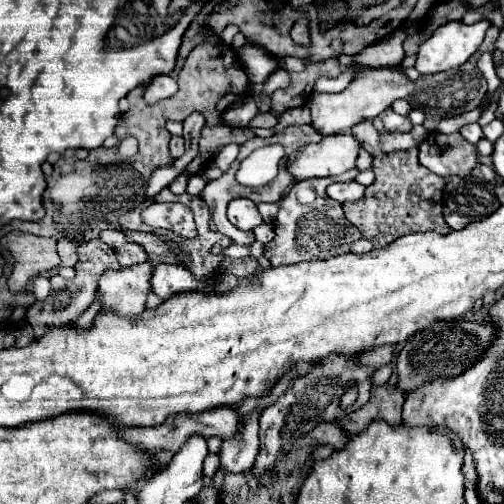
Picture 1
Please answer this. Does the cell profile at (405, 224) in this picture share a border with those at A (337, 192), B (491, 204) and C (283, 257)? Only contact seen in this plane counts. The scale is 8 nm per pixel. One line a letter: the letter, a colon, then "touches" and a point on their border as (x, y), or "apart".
A: touches (358, 199)
B: touches (442, 206)
C: touches (350, 222)

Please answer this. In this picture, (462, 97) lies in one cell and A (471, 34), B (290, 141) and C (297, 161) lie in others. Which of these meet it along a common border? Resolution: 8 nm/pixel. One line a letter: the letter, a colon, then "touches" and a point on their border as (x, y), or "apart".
A: touches (448, 69)
B: touches (315, 129)
C: touches (338, 132)

